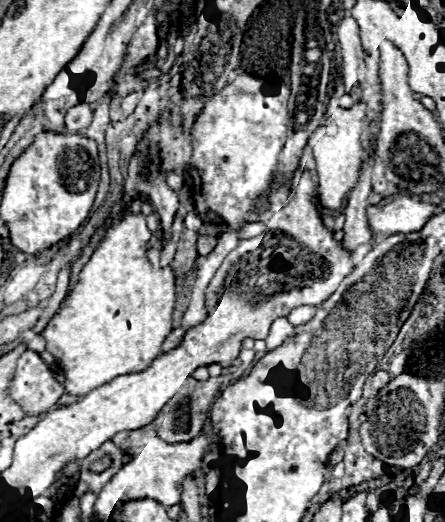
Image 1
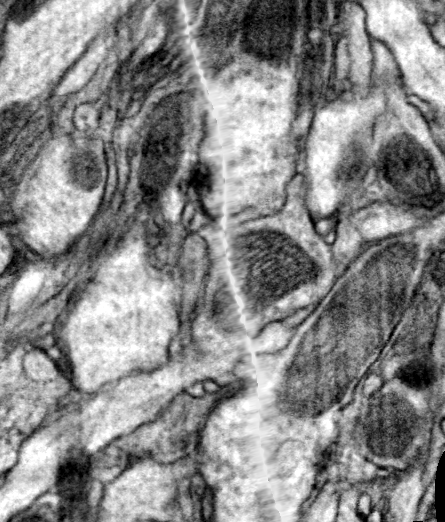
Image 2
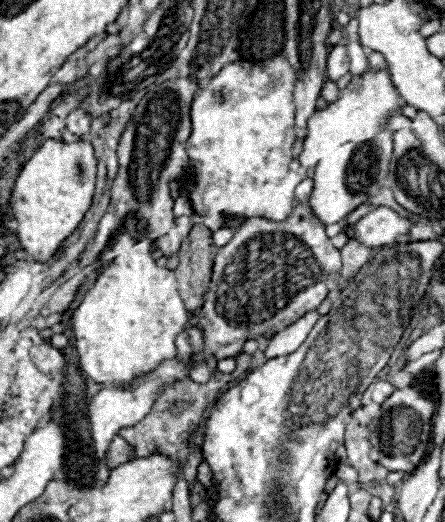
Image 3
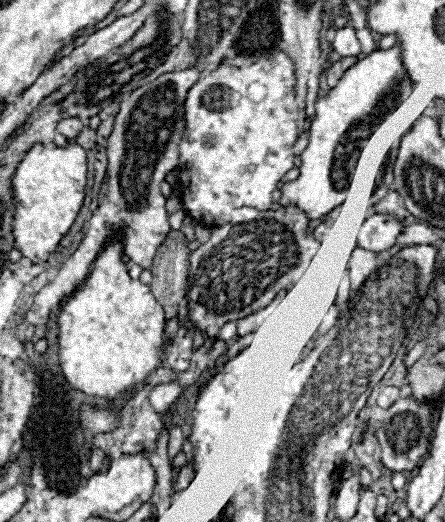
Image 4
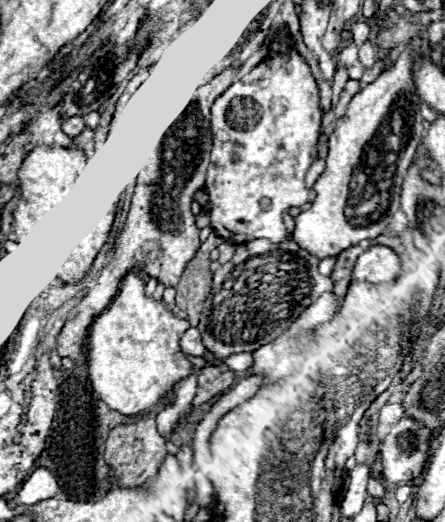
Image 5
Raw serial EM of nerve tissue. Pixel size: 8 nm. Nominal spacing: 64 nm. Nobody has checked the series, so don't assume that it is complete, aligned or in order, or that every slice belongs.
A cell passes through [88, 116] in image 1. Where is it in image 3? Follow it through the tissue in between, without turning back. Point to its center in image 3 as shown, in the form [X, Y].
[78, 123]

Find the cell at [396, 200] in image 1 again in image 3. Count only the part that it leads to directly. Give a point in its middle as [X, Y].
[382, 228]

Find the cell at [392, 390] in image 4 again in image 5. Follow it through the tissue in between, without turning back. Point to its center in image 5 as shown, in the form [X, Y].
[391, 413]

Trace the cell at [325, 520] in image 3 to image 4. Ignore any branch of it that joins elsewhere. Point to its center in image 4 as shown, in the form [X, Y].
[348, 498]

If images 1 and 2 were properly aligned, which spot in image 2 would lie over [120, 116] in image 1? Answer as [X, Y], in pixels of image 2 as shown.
[128, 113]

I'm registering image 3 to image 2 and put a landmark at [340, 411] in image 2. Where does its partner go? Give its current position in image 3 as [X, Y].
[351, 415]

